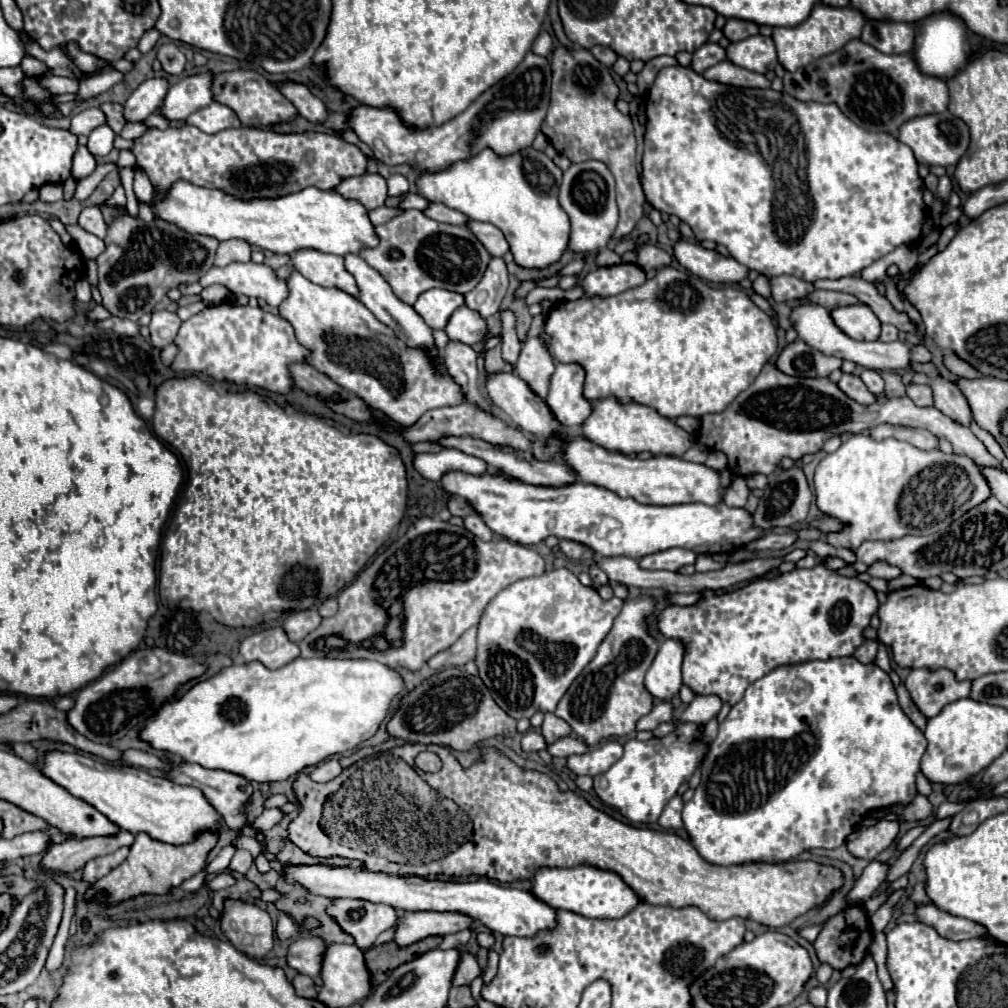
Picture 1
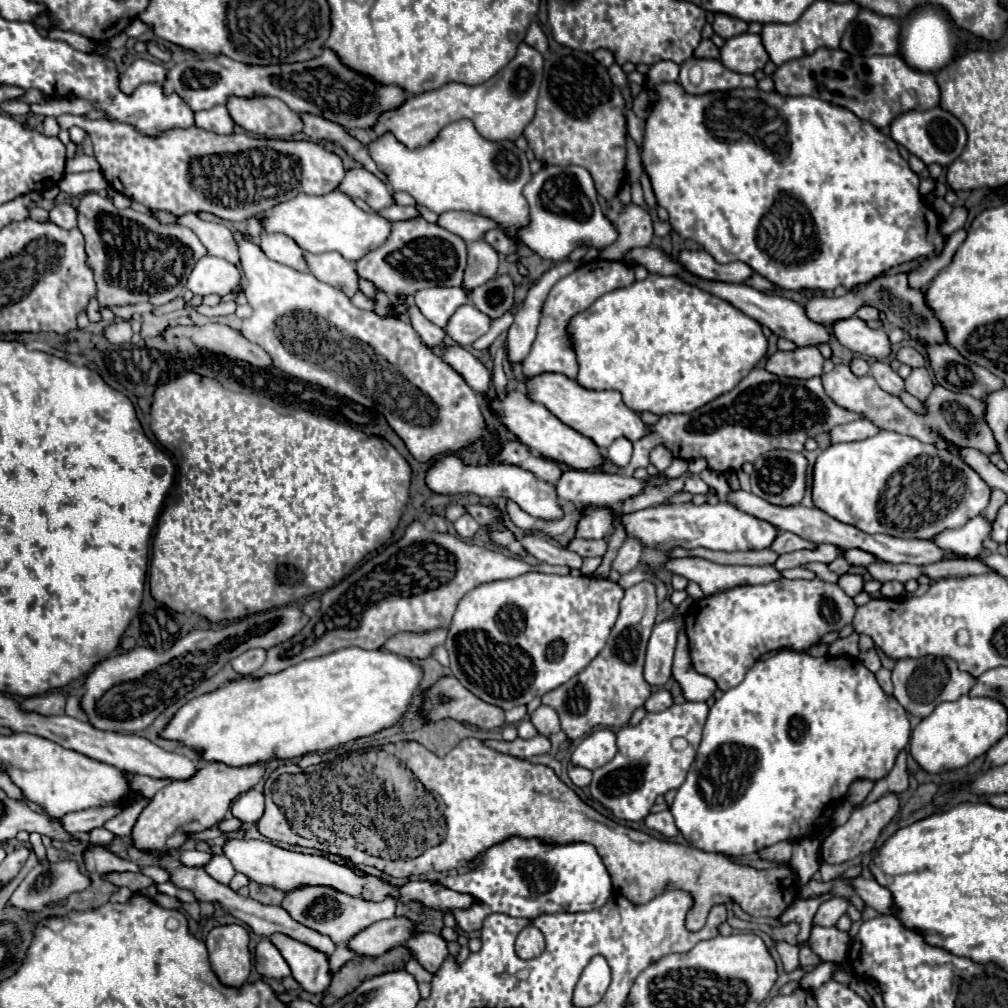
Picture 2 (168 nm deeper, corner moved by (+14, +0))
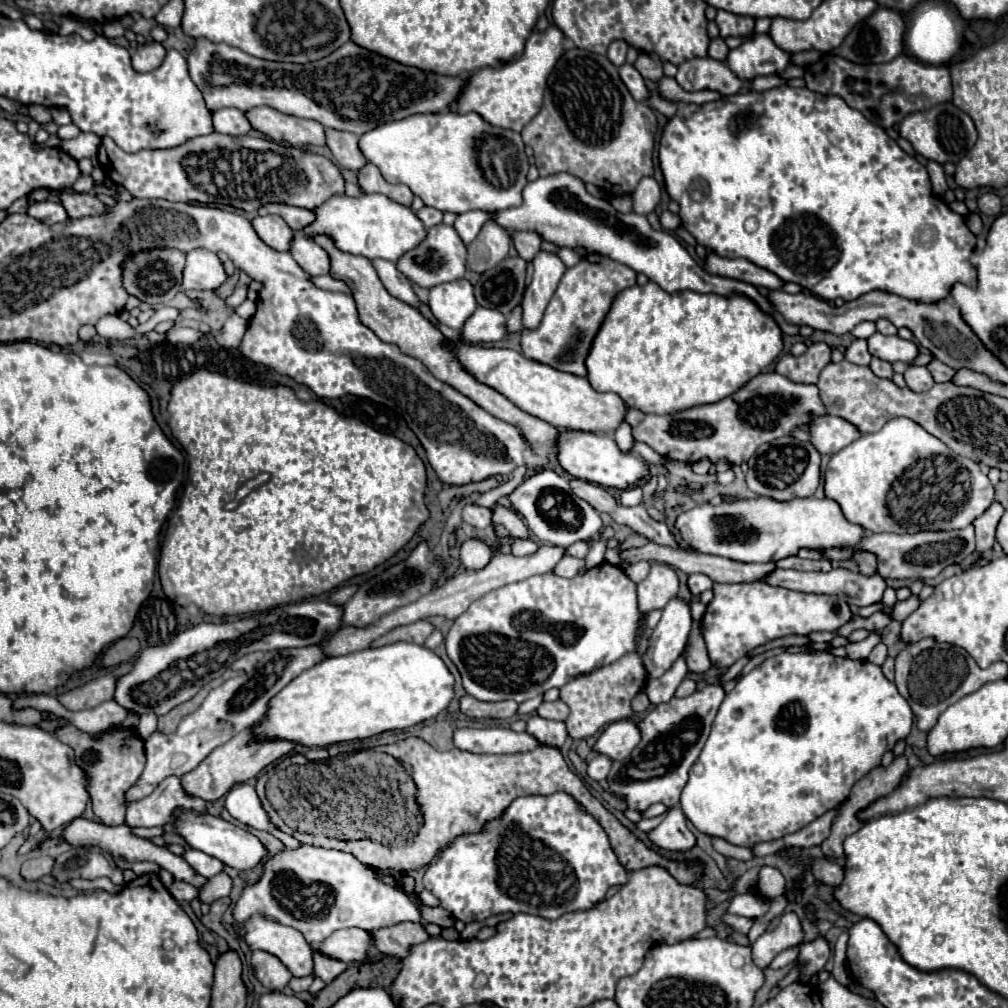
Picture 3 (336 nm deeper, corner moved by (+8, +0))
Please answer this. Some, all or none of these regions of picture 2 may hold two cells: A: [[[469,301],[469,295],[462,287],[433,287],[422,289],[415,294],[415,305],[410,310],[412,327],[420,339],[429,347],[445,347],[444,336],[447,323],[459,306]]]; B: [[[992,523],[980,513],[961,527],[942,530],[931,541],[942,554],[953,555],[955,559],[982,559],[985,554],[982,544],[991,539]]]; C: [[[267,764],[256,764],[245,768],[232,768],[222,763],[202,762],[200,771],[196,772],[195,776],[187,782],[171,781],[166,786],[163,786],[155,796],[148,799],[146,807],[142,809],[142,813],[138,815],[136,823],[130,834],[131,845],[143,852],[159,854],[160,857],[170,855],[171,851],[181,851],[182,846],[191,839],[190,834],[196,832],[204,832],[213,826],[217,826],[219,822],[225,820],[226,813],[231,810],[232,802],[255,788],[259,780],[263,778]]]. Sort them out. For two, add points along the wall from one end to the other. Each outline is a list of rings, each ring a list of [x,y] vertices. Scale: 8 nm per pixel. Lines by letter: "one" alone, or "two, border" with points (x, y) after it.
A: two, border (415, 305), (428, 319), (442, 329)
B: one
C: one

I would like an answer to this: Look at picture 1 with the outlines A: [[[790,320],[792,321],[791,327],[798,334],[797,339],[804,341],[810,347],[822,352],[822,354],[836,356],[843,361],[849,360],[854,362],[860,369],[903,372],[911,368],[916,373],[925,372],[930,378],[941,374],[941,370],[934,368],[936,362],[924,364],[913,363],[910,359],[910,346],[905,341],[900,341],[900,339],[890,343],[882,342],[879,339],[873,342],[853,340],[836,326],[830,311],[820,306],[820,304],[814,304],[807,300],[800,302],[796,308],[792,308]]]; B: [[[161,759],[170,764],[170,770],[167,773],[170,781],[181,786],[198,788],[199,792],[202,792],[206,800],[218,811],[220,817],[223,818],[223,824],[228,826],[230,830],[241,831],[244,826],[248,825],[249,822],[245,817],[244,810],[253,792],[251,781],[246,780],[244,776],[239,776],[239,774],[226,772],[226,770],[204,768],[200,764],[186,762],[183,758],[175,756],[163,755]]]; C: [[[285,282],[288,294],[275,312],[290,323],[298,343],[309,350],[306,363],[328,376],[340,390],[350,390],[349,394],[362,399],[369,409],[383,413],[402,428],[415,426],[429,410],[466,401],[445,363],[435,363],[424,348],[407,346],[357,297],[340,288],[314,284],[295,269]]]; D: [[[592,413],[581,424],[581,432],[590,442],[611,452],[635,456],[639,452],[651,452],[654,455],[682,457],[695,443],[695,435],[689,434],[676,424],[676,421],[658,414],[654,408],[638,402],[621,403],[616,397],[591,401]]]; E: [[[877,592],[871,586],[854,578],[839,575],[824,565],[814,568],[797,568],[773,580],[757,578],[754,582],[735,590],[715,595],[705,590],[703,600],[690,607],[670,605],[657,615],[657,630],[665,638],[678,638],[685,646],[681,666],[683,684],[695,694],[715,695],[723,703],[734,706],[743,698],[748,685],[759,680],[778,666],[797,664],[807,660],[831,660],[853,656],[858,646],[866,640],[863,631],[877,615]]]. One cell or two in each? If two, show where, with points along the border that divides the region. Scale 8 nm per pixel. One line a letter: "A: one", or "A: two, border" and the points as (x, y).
A: one
B: one
C: one
D: one
E: one

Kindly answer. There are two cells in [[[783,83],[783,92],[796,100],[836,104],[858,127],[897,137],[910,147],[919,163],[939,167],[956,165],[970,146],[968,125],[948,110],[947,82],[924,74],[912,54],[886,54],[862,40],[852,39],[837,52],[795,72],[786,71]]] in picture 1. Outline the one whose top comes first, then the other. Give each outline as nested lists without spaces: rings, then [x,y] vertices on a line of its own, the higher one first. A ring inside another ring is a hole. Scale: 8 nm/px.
[[[859,39],[849,40],[837,52],[795,72],[786,71],[783,83],[783,92],[796,100],[836,104],[858,127],[870,132],[886,132],[892,137],[899,135],[900,127],[908,120],[942,113],[949,106],[945,79],[924,74],[912,54],[882,53]]]
[[[947,109],[942,113],[917,116],[908,120],[900,127],[897,140],[910,147],[917,162],[929,166],[948,167],[958,164],[962,155],[966,154],[971,136],[966,122]]]

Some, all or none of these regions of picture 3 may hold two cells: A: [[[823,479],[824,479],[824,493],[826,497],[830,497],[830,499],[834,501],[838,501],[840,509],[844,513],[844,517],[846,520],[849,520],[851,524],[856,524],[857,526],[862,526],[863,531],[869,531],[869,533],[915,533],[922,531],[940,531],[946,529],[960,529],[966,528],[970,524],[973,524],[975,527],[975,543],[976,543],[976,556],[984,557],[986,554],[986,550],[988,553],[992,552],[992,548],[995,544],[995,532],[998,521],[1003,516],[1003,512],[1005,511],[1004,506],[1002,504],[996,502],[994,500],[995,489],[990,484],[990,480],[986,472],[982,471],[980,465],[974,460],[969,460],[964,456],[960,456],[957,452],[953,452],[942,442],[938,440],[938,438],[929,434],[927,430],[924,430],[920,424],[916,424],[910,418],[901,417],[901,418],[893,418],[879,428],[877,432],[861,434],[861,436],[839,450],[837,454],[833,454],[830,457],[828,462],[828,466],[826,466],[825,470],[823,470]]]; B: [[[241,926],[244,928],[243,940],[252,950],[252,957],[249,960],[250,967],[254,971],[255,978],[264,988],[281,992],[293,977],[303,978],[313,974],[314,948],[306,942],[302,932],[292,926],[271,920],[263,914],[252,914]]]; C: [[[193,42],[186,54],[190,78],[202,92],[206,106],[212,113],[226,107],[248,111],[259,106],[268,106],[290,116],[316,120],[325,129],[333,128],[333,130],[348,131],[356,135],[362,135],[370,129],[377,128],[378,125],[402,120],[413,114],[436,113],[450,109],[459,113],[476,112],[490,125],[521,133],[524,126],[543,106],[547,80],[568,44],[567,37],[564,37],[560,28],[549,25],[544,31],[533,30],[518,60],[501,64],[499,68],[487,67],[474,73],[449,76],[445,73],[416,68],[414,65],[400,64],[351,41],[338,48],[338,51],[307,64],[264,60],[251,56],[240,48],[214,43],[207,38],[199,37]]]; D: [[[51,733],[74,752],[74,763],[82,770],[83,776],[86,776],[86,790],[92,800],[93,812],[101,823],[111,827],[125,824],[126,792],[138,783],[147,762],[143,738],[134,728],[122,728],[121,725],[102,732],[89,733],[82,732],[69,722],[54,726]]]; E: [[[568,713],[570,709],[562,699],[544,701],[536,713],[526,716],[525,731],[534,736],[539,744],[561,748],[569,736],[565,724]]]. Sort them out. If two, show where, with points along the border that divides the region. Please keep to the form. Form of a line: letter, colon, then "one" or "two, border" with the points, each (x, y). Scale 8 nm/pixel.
A: two, border (995, 501), (983, 512), (973, 523)
B: two, border (252, 951), (262, 949), (269, 952), (293, 976)
C: two, border (468, 74), (467, 85), (453, 108)
D: one
E: two, border (536, 713), (548, 719), (564, 721)

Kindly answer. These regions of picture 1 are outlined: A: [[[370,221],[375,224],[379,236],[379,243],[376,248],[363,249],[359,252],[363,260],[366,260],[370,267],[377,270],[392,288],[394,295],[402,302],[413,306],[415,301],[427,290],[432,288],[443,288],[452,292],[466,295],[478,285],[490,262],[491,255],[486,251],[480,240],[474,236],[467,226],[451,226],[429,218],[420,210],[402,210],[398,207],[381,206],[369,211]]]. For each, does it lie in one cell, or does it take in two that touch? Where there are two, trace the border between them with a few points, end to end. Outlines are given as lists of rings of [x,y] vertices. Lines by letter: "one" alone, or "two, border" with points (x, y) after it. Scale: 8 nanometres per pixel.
A: two, border (404, 211), (390, 219), (376, 227)

